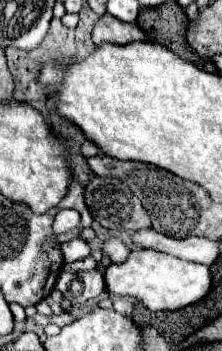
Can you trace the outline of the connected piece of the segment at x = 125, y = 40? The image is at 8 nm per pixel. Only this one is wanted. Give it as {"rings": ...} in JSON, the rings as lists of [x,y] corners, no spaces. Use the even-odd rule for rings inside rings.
{"rings":[[[101,16],[99,22],[93,28],[93,42],[95,44],[103,44],[103,42],[111,42],[111,44],[129,44],[129,42],[139,42],[145,40],[145,32],[137,26],[137,24],[125,24],[119,22],[113,16]]]}

